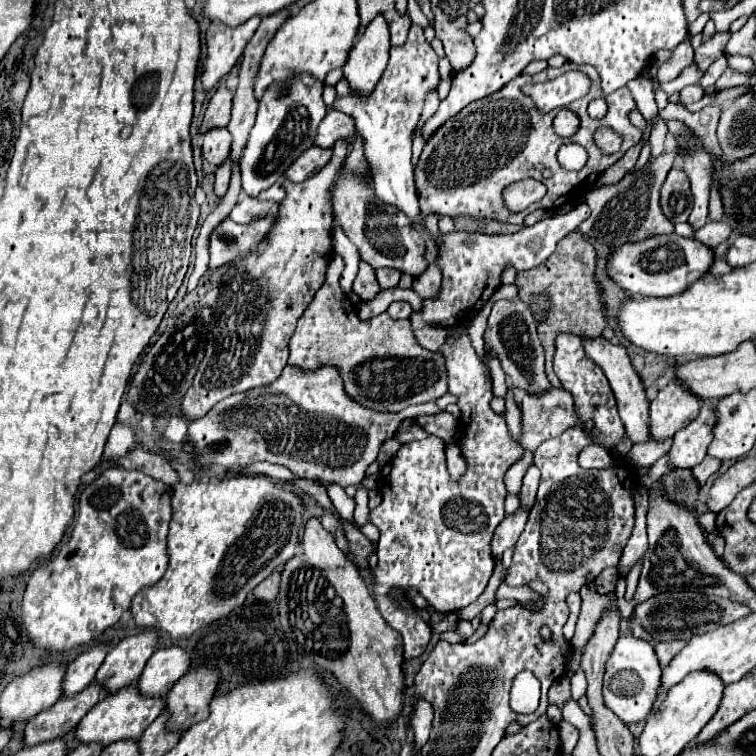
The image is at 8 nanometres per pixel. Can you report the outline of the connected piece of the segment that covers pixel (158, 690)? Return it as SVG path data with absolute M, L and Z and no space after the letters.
M178 647L158 649L146 663L140 679L138 691L142 697L162 697L170 691L170 687L186 673L190 665L188 653Z

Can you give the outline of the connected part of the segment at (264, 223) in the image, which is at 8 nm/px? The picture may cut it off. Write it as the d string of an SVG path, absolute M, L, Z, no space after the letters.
M266 215L264 219L254 219L246 225L224 219L210 233L210 265L208 269L218 269L226 263L232 263L238 257L246 257L256 251L256 247L266 239L266 235L276 225L276 215Z

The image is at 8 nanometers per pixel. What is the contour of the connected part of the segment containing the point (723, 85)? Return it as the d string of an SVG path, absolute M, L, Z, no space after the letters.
M727 67L727 69L720 76L720 79L716 81L716 87L718 89L728 89L728 87L736 87L736 86L748 86L749 79L746 75L738 73L731 67Z

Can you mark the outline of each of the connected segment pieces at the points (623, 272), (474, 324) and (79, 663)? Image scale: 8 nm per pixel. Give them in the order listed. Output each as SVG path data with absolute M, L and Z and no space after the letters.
M658 235L642 243L628 243L616 247L608 259L610 277L626 289L630 295L646 297L672 297L690 287L706 275L714 263L714 249L706 247L698 239L686 239L680 235Z
M489 300L484 307L476 313L476 315L470 321L470 325L467 328L468 335L472 346L474 347L476 354L480 360L483 360L485 353L483 334L487 327L487 319L491 313L494 301Z
M96 645L88 651L84 651L82 655L78 655L68 665L68 669L64 673L64 681L62 681L62 697L72 697L94 681L94 675L98 671L98 667L102 665L102 659L106 657L106 651L108 651L106 645Z

